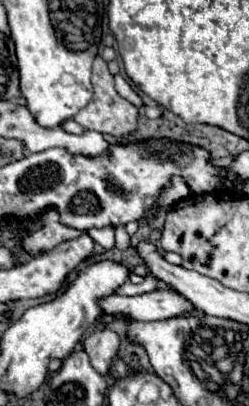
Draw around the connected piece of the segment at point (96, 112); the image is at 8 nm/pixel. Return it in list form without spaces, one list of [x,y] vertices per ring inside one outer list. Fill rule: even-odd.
[[[97,55],[93,61],[93,99],[83,107],[75,121],[85,129],[109,133],[113,137],[131,135],[137,129],[137,107],[119,97],[113,85],[113,75],[107,71],[107,63]]]

